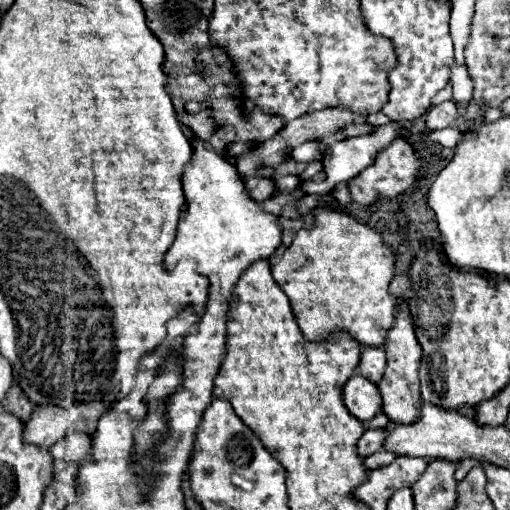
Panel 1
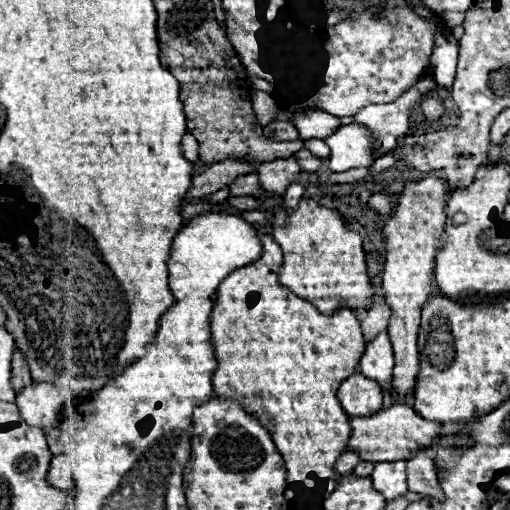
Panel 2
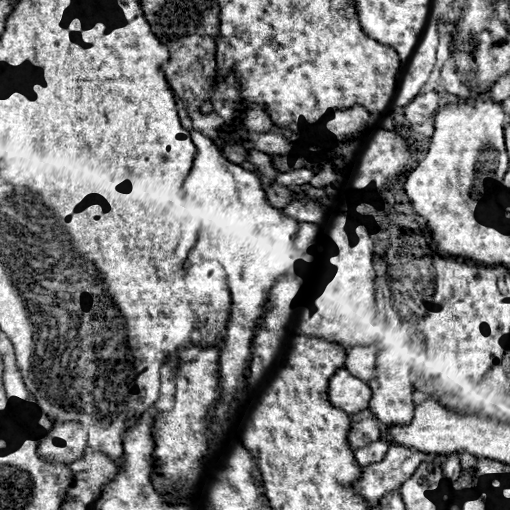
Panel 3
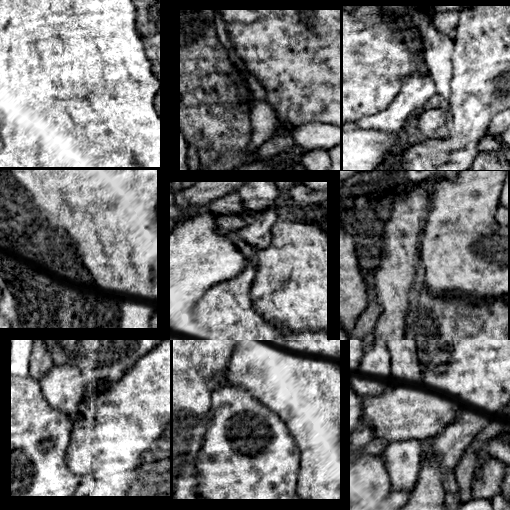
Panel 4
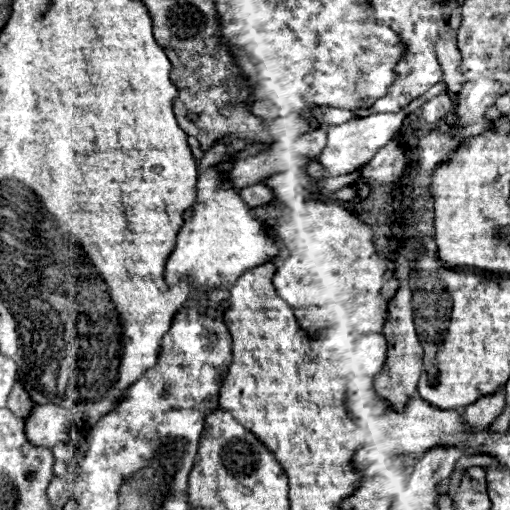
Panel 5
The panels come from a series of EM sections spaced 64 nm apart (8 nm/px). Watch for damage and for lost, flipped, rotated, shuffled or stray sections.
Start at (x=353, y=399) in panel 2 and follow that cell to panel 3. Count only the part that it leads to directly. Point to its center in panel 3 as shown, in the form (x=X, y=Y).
(x=349, y=394)

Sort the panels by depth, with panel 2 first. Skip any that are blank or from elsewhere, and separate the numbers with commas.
2, 4, 5, 1, 3

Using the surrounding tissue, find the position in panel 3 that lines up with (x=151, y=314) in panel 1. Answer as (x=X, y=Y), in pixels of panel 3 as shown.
(x=172, y=323)

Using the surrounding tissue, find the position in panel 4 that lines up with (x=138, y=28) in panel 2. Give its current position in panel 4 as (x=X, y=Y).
(x=119, y=26)

